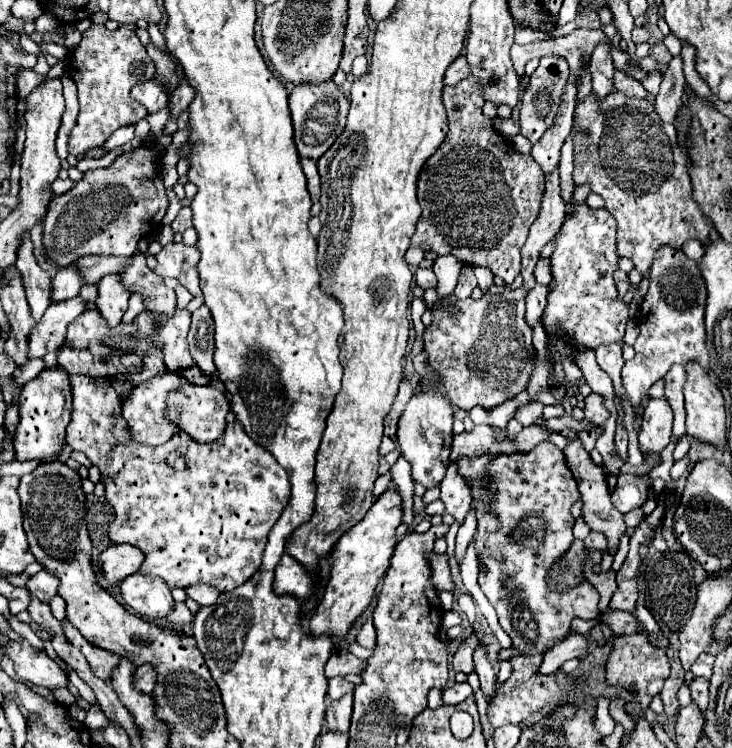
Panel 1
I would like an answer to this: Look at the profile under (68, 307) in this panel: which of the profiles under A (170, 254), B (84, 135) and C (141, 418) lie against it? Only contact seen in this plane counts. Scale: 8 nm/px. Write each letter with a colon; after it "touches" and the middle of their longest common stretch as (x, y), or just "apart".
A: apart
B: apart
C: apart

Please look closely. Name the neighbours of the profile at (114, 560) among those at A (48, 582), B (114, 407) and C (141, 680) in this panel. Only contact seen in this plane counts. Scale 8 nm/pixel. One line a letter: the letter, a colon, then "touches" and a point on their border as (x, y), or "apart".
A: apart
B: touches (137, 547)
C: apart

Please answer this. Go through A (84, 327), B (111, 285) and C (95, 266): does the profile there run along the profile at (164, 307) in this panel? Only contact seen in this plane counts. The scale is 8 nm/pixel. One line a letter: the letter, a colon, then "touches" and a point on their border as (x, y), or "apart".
A: touches (161, 313)
B: touches (124, 283)
C: touches (127, 267)

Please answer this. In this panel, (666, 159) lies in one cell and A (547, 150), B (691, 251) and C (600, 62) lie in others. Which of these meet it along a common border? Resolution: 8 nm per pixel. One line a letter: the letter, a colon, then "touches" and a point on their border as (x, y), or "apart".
A: touches (574, 111)
B: touches (692, 239)
C: touches (602, 97)

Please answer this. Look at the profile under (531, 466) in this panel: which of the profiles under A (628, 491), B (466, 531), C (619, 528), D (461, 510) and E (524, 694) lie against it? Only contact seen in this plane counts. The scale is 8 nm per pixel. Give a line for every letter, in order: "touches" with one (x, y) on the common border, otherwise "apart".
A: apart
B: touches (476, 519)
C: touches (572, 474)
D: touches (468, 480)
E: touches (533, 655)

